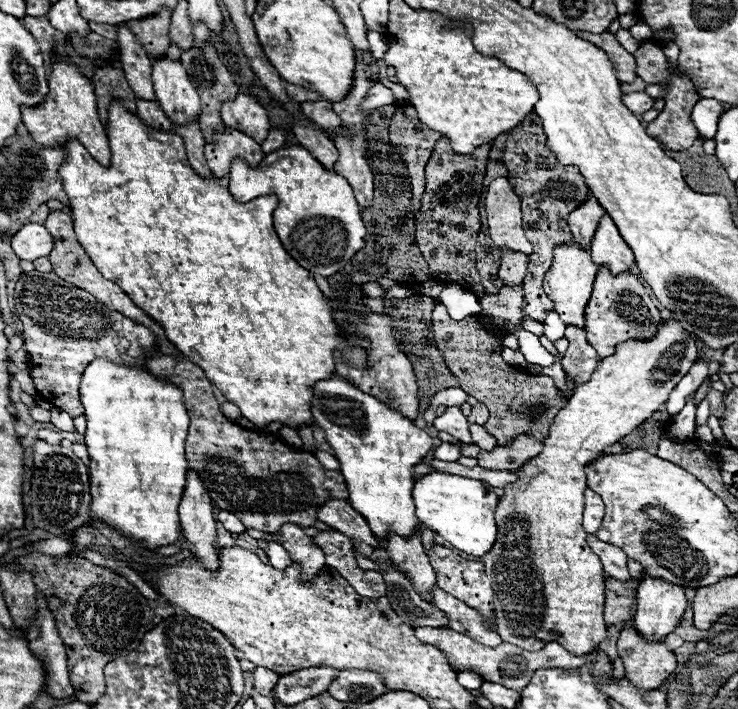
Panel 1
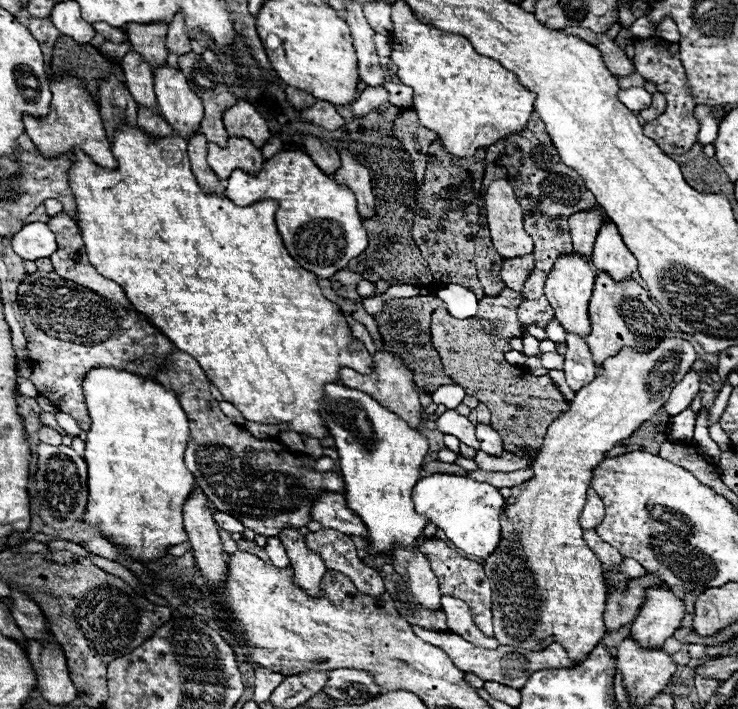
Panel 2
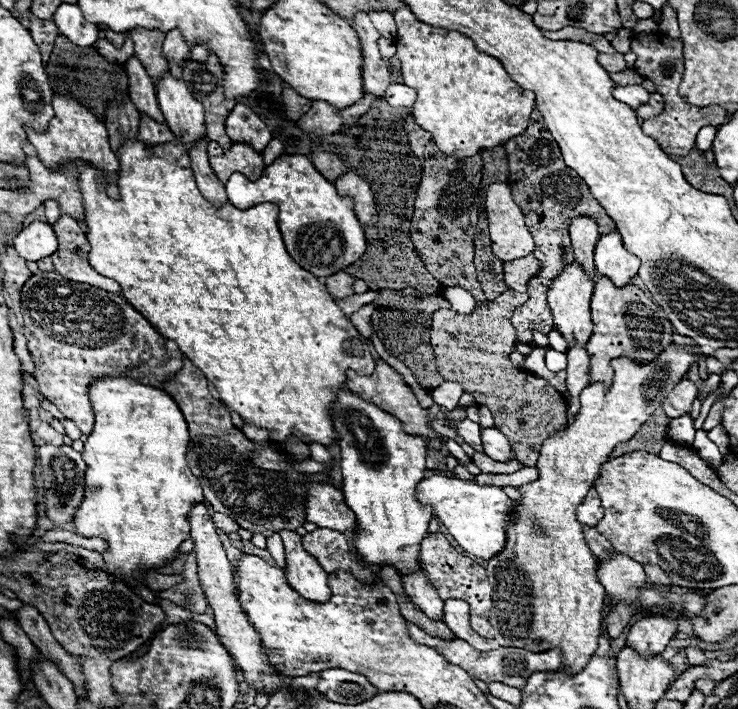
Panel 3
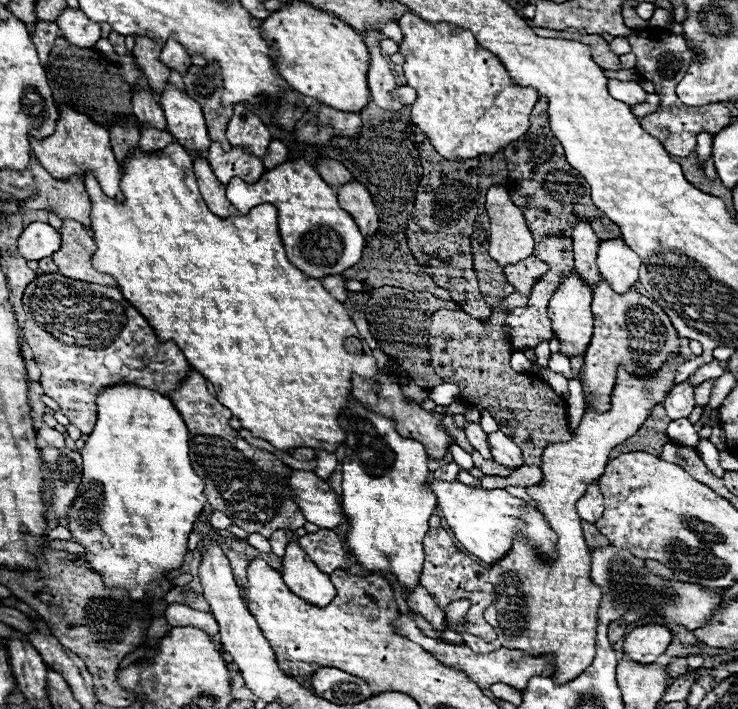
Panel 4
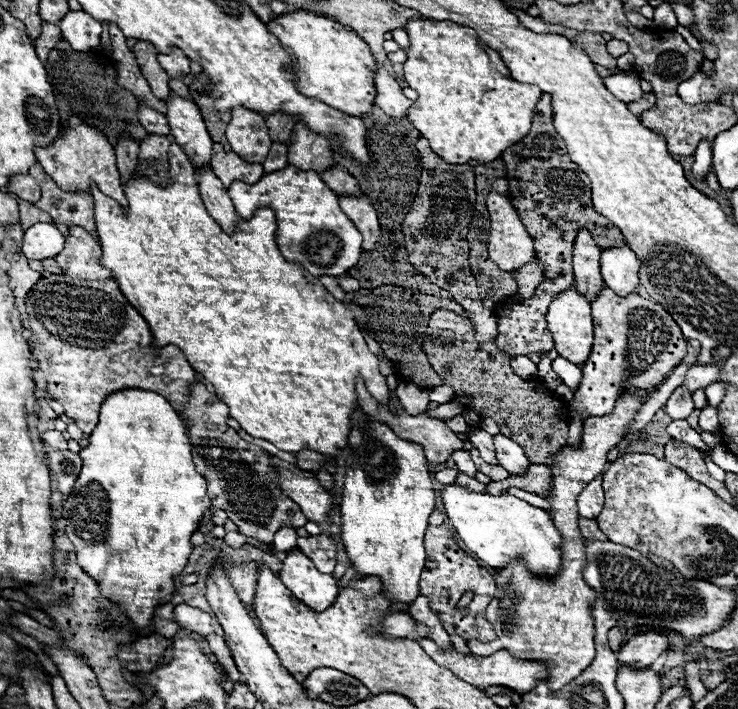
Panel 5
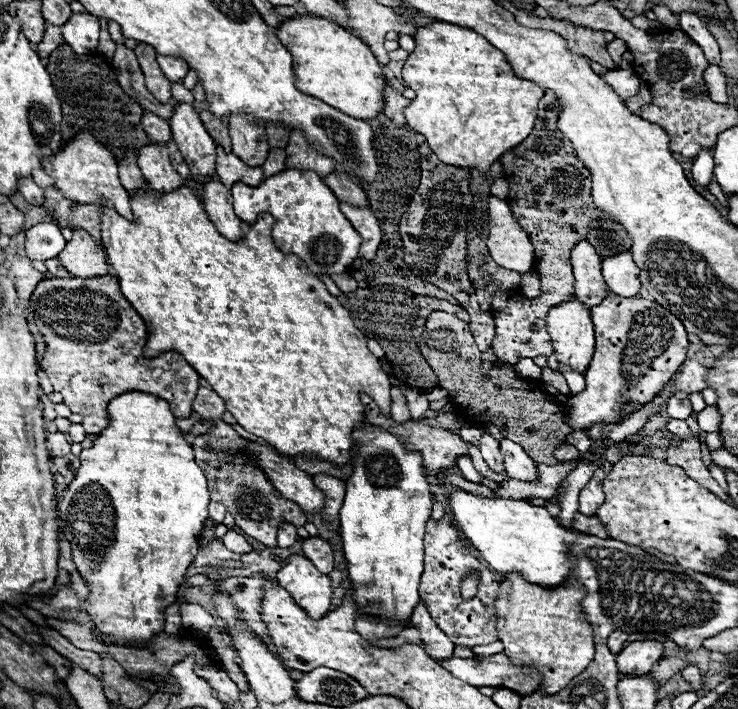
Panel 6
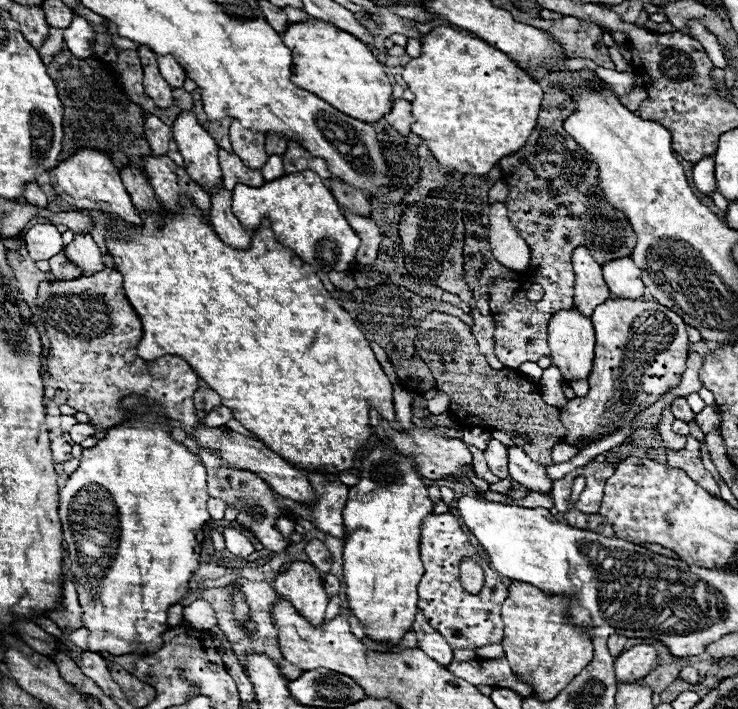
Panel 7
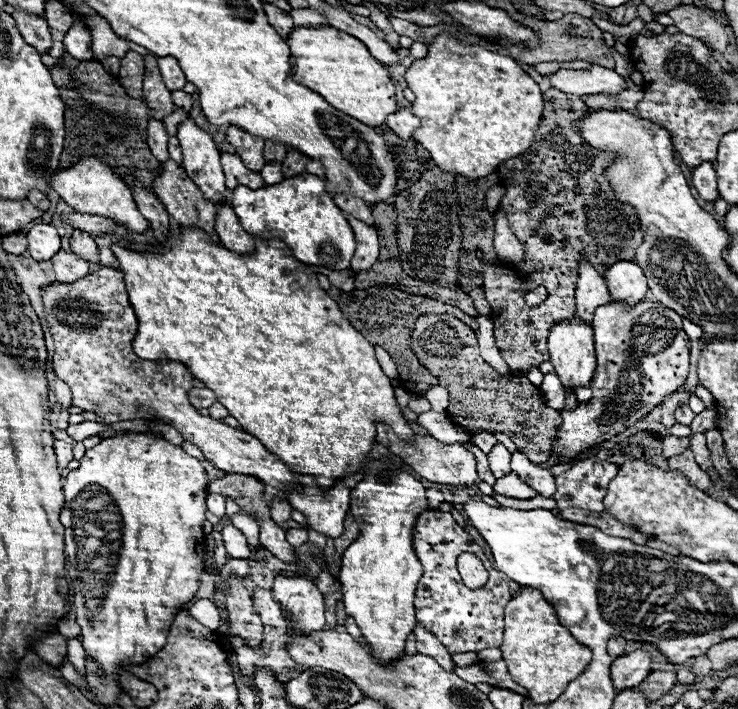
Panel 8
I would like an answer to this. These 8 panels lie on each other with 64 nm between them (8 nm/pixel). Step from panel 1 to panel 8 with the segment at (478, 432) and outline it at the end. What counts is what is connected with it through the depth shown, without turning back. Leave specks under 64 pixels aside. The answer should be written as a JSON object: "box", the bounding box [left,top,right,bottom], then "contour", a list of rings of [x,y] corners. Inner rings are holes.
{"box":[512,452,556,498],"contour":[[[522,452],[512,454],[512,472],[516,472],[520,476],[520,480],[524,480],[528,486],[532,486],[540,496],[544,496],[544,498],[554,496],[554,492],[556,492],[554,476],[546,468],[532,464]]]}

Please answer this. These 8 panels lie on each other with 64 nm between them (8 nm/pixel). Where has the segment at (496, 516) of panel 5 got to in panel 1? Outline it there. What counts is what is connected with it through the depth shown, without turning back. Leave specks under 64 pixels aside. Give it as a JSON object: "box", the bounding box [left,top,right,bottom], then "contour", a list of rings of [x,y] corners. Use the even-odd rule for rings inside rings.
{"box":[412,472,500,558],"contour":[[[432,472],[414,484],[412,498],[416,504],[416,516],[420,518],[420,522],[432,528],[434,532],[438,532],[454,548],[482,558],[494,546],[496,542],[494,510],[498,506],[500,496],[490,492],[480,480],[472,480],[456,474]]]}

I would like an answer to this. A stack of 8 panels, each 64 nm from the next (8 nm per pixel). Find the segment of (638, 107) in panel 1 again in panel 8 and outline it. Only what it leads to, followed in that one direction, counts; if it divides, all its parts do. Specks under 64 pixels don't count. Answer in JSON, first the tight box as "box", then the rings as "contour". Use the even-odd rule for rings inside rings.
{"box":[548,64,626,96],"contour":[[[592,64],[586,70],[558,70],[556,74],[548,74],[552,88],[558,88],[566,94],[586,96],[592,92],[622,92],[626,82],[614,70]]]}

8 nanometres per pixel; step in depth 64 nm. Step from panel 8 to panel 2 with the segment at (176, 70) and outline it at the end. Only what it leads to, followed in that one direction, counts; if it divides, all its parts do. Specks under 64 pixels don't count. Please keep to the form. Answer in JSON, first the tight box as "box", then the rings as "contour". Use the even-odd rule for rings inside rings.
{"box":[166,16,190,56],"contour":[[[176,16],[168,28],[168,38],[166,38],[166,50],[182,56],[190,52],[190,38],[184,32],[184,18]]]}

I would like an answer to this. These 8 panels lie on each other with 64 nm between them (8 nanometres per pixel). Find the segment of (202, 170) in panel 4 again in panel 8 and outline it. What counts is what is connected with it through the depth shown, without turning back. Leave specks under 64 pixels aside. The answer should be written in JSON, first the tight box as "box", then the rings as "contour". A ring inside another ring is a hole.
{"box":[216,204,256,254],"contour":[[[218,204],[218,216],[216,216],[216,232],[220,236],[220,242],[224,248],[236,252],[236,254],[252,254],[256,250],[254,236],[250,236],[238,222],[238,216],[234,214],[230,204]]]}

